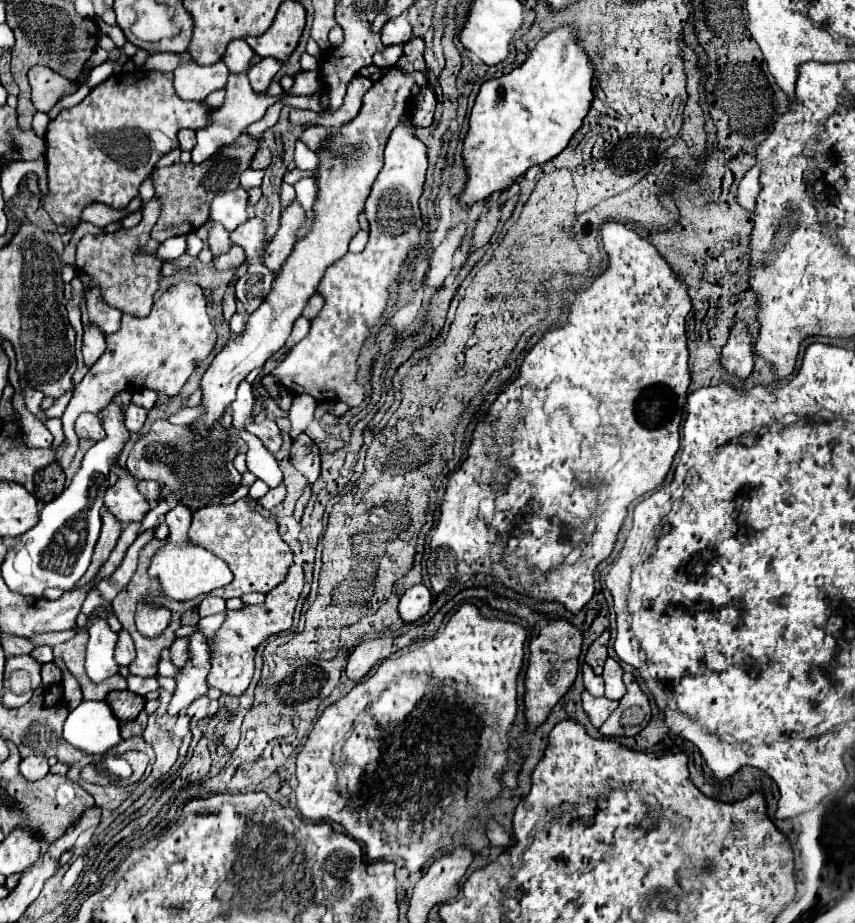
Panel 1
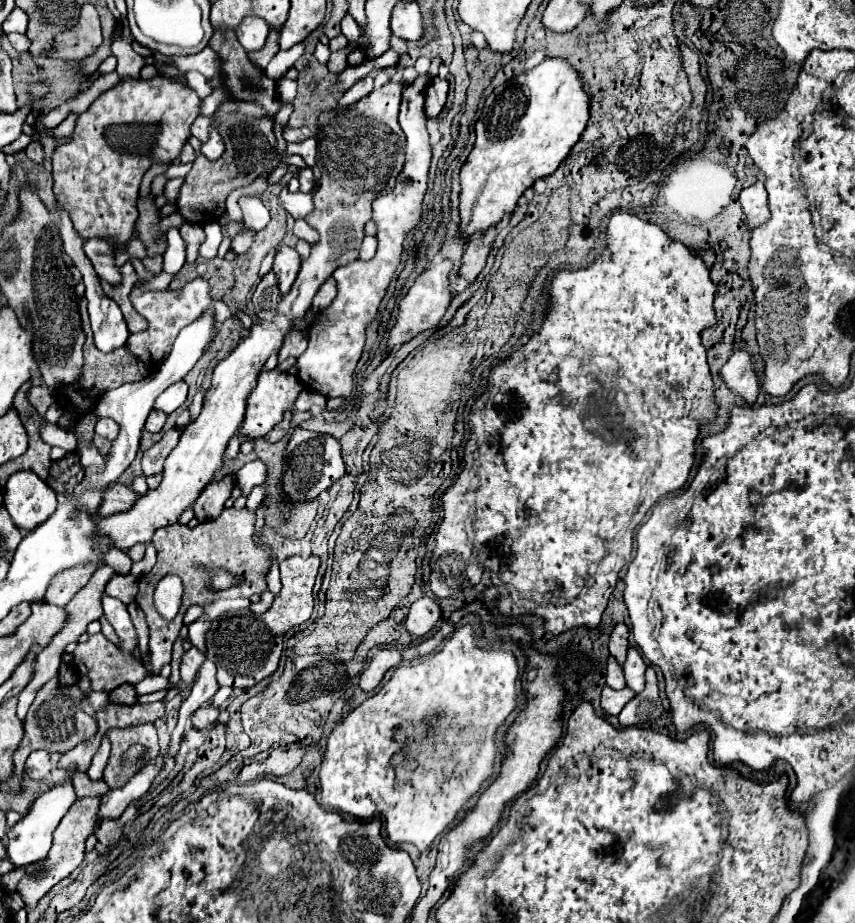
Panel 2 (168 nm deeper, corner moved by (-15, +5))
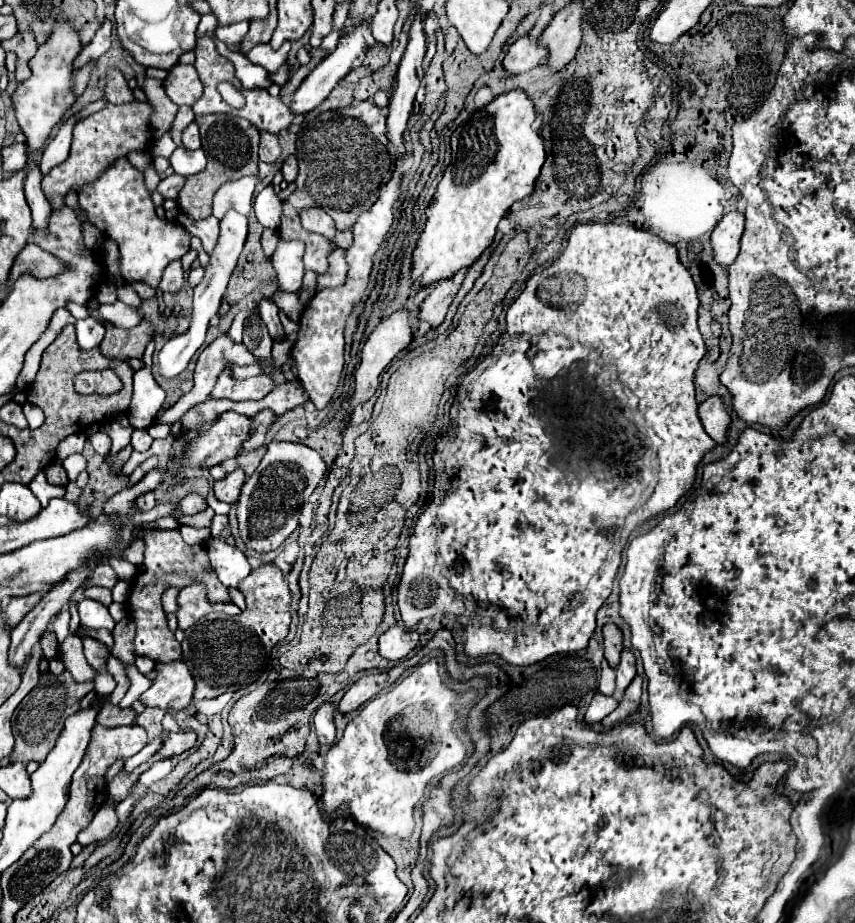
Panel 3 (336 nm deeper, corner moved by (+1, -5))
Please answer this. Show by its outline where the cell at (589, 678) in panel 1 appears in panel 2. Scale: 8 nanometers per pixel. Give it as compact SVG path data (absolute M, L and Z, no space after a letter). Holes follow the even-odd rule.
M614 657L608 659L608 675L606 675L606 685L610 685L612 689L624 689L626 681L624 681L624 671L622 667L616 663Z

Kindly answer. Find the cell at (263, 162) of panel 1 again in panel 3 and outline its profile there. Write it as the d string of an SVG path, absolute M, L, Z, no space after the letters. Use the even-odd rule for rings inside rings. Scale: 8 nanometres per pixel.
M290 155L286 161L284 161L284 165L282 165L282 175L284 175L284 181L286 183L292 183L292 181L296 181L296 175L298 175L298 163L296 163L296 157L294 155Z

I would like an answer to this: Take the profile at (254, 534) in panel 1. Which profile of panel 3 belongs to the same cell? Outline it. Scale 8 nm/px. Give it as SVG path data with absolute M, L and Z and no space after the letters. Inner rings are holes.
M150 529L144 533L144 573L130 583L130 595L126 599L126 609L136 623L136 637L134 647L136 655L150 657L160 663L168 663L180 659L180 643L174 639L174 633L168 629L166 615L162 611L162 593L170 587L184 589L192 583L202 583L206 587L208 603L232 603L230 591L218 581L216 571L210 565L206 547L200 545L186 545L180 531L164 531L164 529Z

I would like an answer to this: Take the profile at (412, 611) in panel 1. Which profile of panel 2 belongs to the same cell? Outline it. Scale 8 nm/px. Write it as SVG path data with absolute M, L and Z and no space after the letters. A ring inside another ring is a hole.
M422 597L412 603L406 615L406 631L414 637L424 637L440 619L440 607L430 597Z

